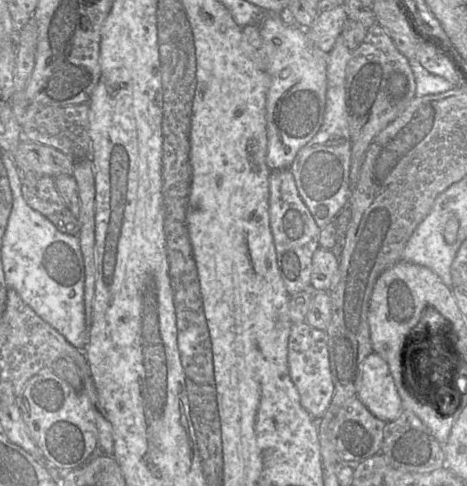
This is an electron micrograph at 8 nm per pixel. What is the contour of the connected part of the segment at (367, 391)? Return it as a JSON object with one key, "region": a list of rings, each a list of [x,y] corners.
{"region":[[[370,353],[361,364],[357,397],[385,423],[395,420],[403,409],[388,364],[378,353]]]}

